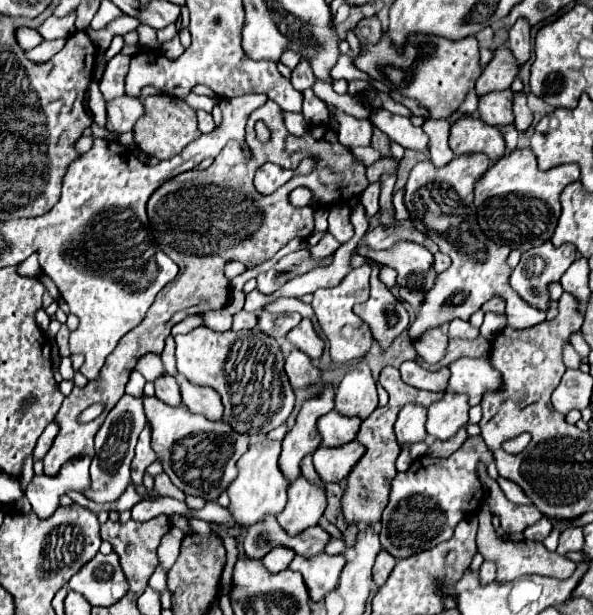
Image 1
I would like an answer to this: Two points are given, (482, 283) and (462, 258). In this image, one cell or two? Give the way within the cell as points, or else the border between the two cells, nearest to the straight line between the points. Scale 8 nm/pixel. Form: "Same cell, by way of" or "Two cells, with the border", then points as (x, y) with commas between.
Same cell, by way of (469, 271)

